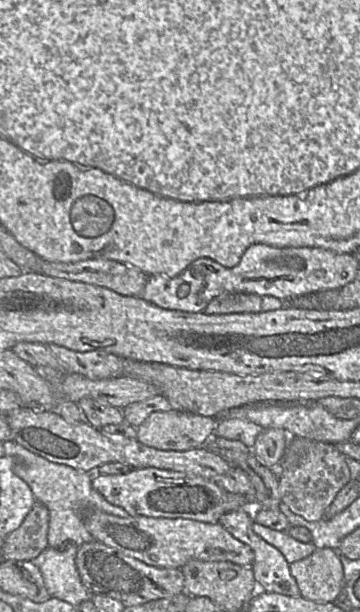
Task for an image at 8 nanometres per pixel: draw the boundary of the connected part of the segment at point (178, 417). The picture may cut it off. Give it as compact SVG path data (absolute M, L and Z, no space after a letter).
M172 409L153 412L137 427L137 440L165 451L188 451L205 446L215 434L218 419Z

